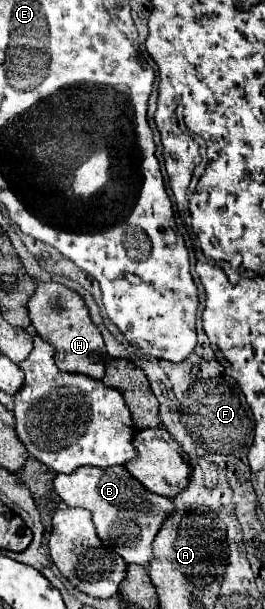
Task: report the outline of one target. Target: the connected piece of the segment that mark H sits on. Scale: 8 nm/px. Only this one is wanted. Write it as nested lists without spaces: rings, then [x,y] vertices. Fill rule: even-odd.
[[[41,282],[35,290],[35,294],[29,298],[27,310],[29,310],[29,318],[31,318],[31,324],[35,326],[37,334],[55,348],[57,360],[63,362],[65,372],[85,374],[95,380],[103,378],[105,358],[107,358],[105,346],[103,346],[103,336],[97,330],[97,326],[93,324],[93,320],[89,318],[89,310],[85,306],[83,298],[75,290],[71,290],[59,282]]]

